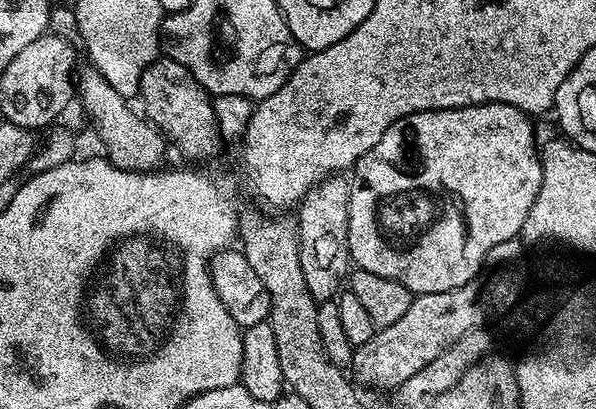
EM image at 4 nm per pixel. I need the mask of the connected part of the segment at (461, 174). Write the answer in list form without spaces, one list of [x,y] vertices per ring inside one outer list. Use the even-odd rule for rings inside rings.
[[[480,103],[451,109],[420,111],[392,123],[388,131],[380,135],[372,151],[365,153],[354,164],[352,176],[349,178],[347,241],[351,262],[359,269],[372,271],[372,275],[384,275],[384,279],[392,279],[408,287],[408,291],[415,295],[452,291],[456,287],[464,287],[468,279],[478,274],[482,260],[488,255],[488,251],[492,251],[492,247],[496,247],[496,243],[515,240],[521,234],[524,219],[528,219],[528,211],[532,211],[532,203],[536,203],[536,195],[540,195],[542,159],[539,142],[534,142],[534,125],[530,121],[533,120],[525,111],[508,103]]]

